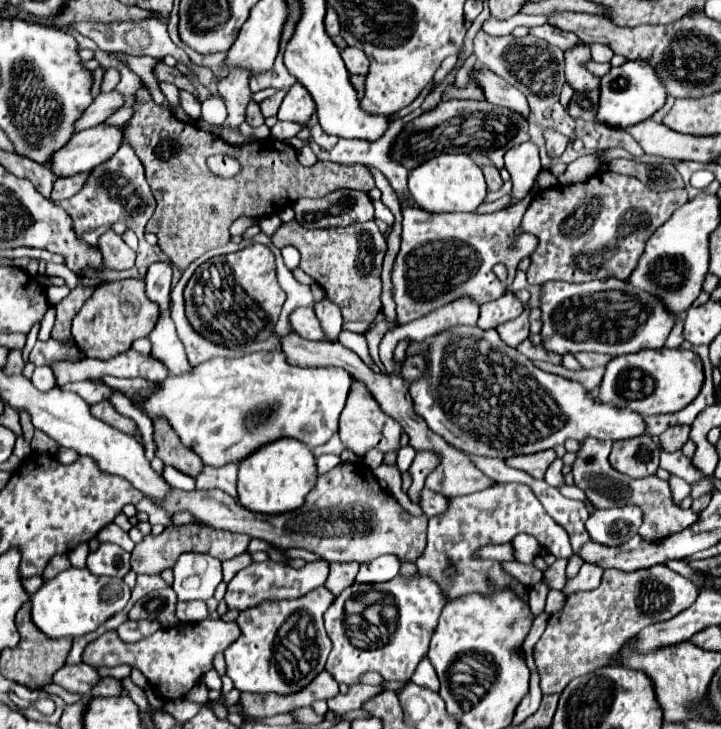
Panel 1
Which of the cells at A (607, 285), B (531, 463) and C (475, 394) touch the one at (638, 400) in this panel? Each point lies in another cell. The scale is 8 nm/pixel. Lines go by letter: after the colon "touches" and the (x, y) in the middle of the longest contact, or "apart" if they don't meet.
A: touches (637, 351)
B: apart
C: touches (615, 405)

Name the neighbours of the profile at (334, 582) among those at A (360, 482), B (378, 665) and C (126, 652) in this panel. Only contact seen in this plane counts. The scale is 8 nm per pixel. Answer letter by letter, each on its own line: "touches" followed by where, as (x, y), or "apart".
A: touches (345, 561)
B: touches (343, 590)
C: apart

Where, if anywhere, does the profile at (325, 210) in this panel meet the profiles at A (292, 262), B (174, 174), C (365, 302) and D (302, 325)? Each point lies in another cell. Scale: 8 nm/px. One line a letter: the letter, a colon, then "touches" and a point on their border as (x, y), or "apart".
A: apart
B: touches (331, 192)
C: touches (331, 227)
D: apart

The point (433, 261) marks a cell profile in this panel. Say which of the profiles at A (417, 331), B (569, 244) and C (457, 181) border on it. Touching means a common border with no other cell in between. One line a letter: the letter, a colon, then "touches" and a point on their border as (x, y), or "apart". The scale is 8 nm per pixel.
A: touches (442, 306)
B: touches (527, 232)
C: touches (441, 212)

